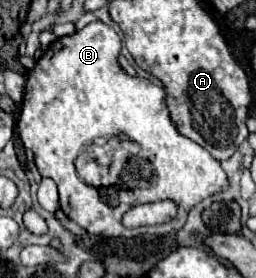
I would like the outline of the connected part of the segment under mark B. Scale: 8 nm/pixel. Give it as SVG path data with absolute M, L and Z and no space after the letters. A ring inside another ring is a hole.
M102 21L88 23L84 29L80 29L76 33L56 39L44 51L44 55L38 59L36 67L28 75L24 101L22 101L22 113L20 113L20 121L18 121L18 133L20 133L24 147L34 153L36 167L38 167L40 175L54 179L54 183L58 185L62 213L68 219L72 219L74 223L78 223L80 227L84 227L88 233L98 235L98 237L124 237L126 229L120 223L122 215L134 205L154 203L154 201L162 201L162 199L172 199L178 205L176 219L172 219L172 223L164 225L164 233L172 233L184 225L188 211L196 203L200 203L202 199L206 199L214 193L228 189L228 179L226 179L226 173L220 167L220 163L204 147L200 147L192 139L178 133L176 125L170 119L168 107L166 107L166 91L162 87L150 83L148 79L126 75L126 71L118 63L120 47L122 45L120 45L118 33L112 27L104 25ZM116 135L126 135L130 141L140 145L140 149L144 153L154 153L152 169L156 175L152 177L148 187L138 187L136 195L132 195L130 201L120 201L116 207L110 207L100 199L96 187L88 185L86 181L82 181L78 177L74 161L76 161L78 151L84 145L88 145L96 139L110 139Z

